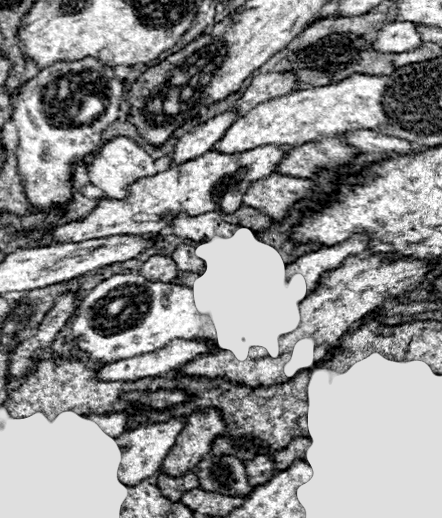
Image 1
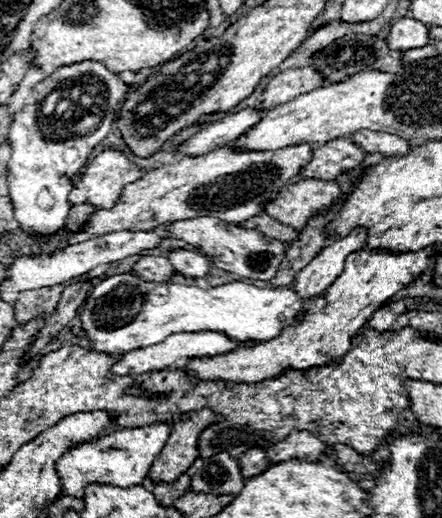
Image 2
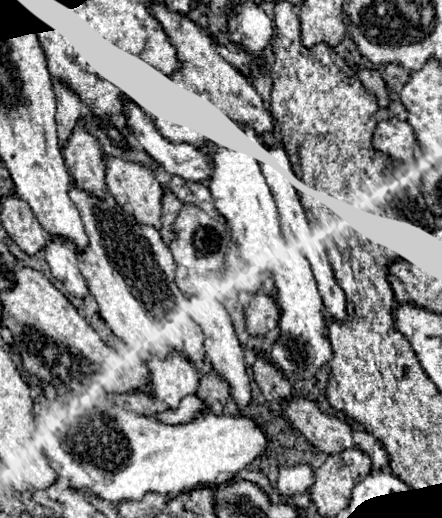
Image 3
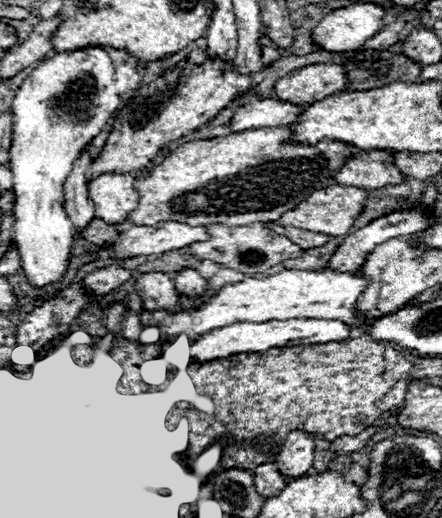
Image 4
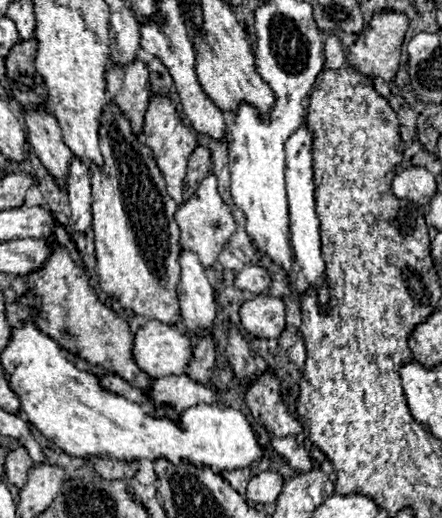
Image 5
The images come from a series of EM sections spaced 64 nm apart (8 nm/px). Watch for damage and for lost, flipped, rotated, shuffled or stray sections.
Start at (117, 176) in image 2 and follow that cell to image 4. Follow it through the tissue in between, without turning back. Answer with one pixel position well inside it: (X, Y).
(114, 198)

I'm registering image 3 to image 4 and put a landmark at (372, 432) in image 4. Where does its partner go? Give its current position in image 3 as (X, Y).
(359, 64)

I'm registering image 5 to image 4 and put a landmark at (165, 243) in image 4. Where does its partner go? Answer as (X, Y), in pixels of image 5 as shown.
(202, 298)

